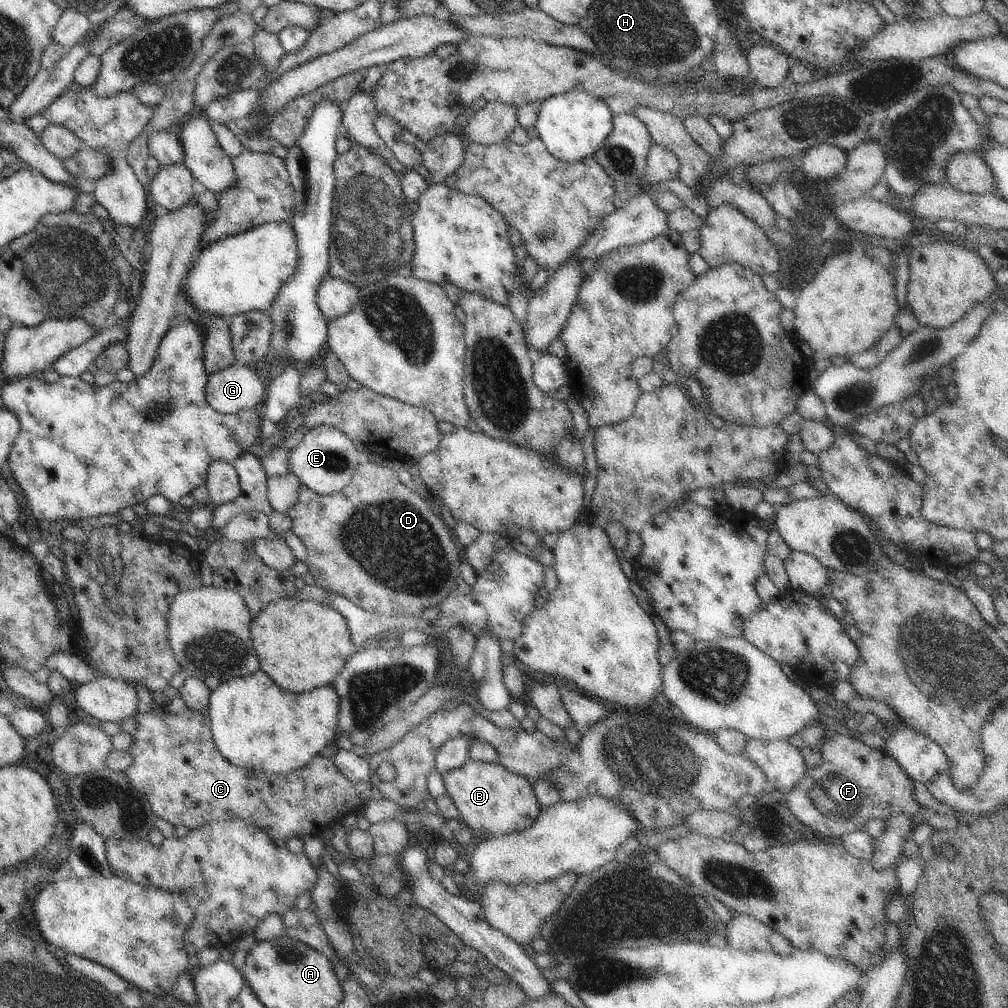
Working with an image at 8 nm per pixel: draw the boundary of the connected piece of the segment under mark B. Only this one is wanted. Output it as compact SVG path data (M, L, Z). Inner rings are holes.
M468 760L461 768L450 770L443 776L446 791L452 798L459 813L459 820L463 825L469 826L476 836L488 834L493 837L503 836L514 832L523 832L541 814L541 808L536 799L533 784L523 775L516 775L508 770L504 762L488 763L483 761Z

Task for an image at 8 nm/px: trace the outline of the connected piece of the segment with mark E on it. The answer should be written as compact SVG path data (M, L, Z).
M321 425L309 430L302 442L291 450L291 473L300 483L320 495L332 495L344 489L354 477L362 459L352 440L340 429Z

